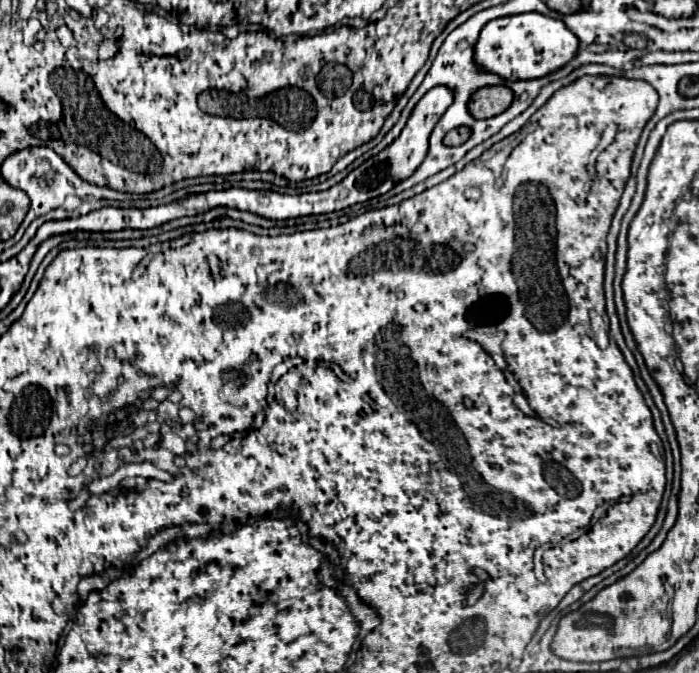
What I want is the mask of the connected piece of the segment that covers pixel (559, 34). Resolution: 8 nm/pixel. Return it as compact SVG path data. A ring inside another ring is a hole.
M521 13L493 19L483 27L475 47L475 61L483 69L493 71L503 79L537 79L549 71L561 69L567 61L571 61L577 45L577 37L563 25L563 21L545 17L541 13Z

